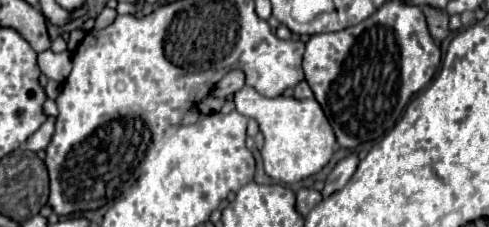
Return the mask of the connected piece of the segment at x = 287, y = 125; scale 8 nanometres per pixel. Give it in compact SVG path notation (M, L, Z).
M244 86L242 90L238 90L238 94L234 94L234 102L238 112L246 112L248 118L254 118L258 122L259 132L264 137L261 150L264 170L275 183L293 184L302 178L308 178L320 172L322 166L326 166L332 158L336 136L316 98L266 98L252 86Z

